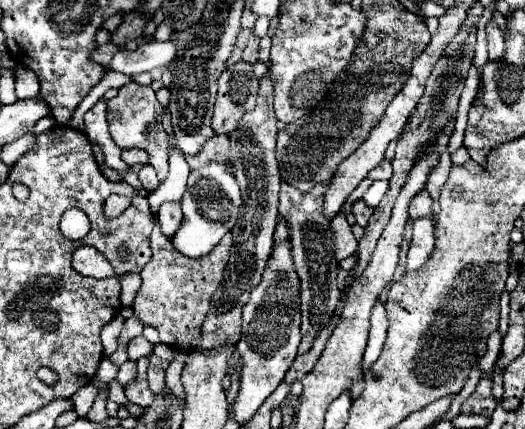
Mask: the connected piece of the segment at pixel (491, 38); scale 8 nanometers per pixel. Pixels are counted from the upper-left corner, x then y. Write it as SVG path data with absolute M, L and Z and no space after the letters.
M490 20L486 24L486 34L488 34L488 50L490 50L490 60L500 60L504 54L504 34L500 26Z

